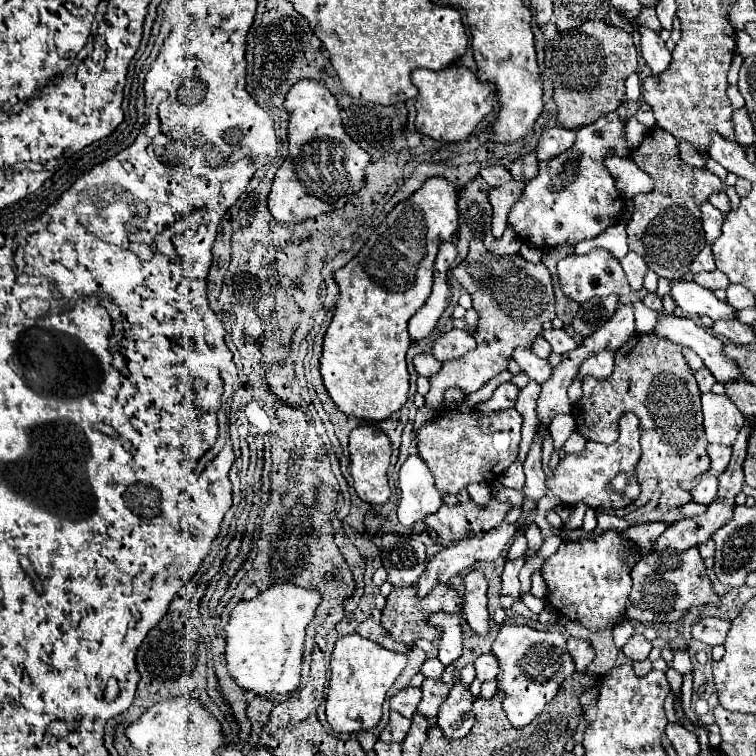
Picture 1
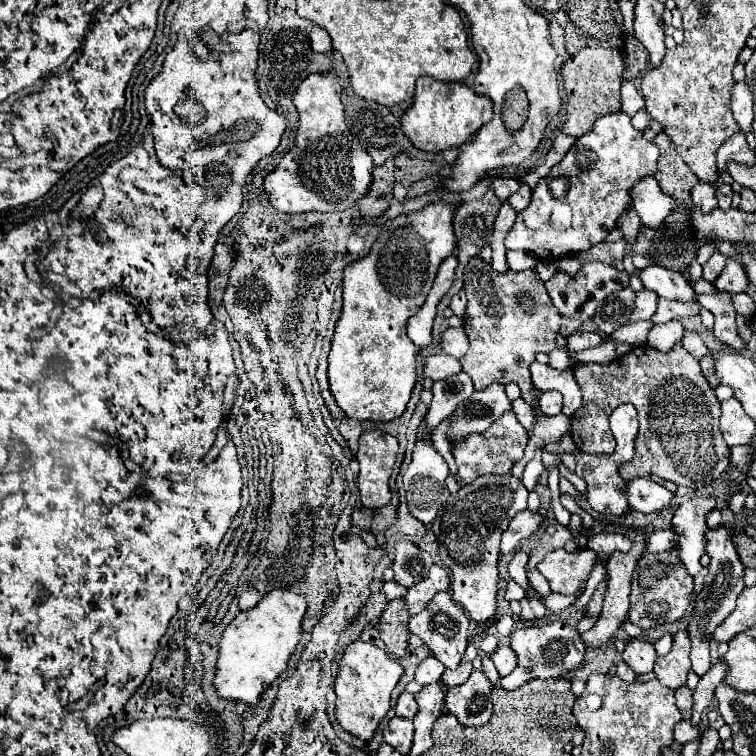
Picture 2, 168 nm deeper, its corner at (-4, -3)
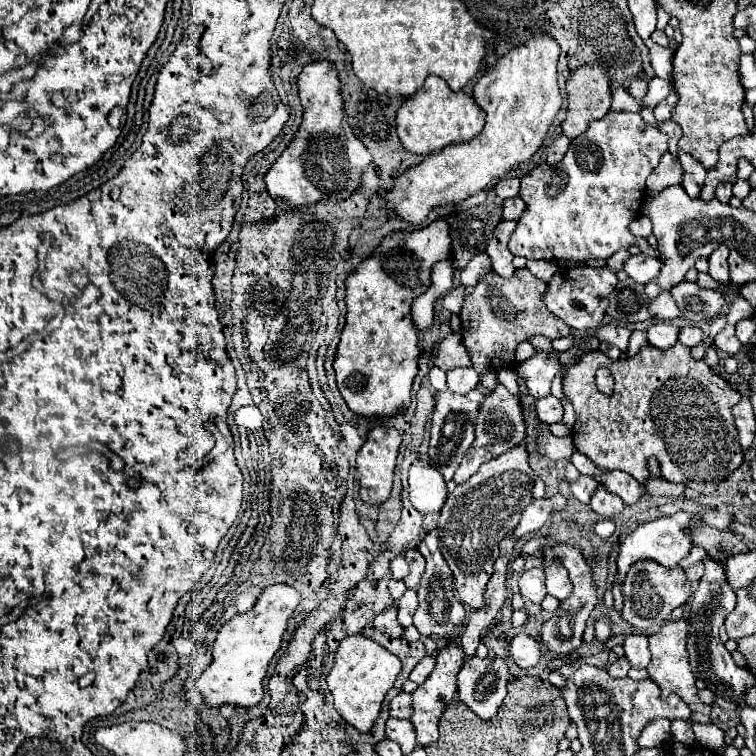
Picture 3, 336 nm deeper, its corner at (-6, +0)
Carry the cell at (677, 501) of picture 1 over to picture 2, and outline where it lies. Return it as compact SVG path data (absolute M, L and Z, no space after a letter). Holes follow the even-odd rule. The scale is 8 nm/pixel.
M651 477L633 479L629 485L629 505L641 513L659 513L667 509L673 501L673 493L655 483Z

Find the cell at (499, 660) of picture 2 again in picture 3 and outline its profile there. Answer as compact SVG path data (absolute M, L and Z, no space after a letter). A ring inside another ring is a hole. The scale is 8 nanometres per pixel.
M521 632L511 640L511 658L517 666L531 668L541 658L541 646L531 634Z

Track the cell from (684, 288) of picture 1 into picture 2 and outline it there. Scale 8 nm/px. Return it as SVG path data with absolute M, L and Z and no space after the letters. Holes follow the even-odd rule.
M649 265L639 273L645 289L655 291L663 299L675 299L683 303L695 303L697 293L683 273L665 269L661 265Z

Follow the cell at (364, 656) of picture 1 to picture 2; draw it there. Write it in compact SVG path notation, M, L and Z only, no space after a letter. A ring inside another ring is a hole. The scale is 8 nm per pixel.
M355 641L347 645L341 661L339 661L339 673L335 679L335 693L337 693L337 705L335 705L335 717L337 723L351 735L359 739L373 737L377 725L389 711L389 699L393 687L399 683L403 675L403 667L387 655L383 649L365 643Z

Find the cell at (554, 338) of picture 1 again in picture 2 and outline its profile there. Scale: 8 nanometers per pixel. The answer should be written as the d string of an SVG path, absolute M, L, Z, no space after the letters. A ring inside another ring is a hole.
M577 331L567 337L567 351L579 353L589 347L599 347L603 343L603 337L599 333L587 333L587 331Z

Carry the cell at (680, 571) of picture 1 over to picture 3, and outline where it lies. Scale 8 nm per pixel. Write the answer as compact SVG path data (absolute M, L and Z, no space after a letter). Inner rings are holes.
M645 560L635 562L625 576L621 618L641 630L659 626L659 624L663 624L663 620L669 618L669 614L675 608L679 608L681 604L687 602L689 594L691 594L691 584L681 568L669 570L669 568L659 566L657 562L645 562Z

